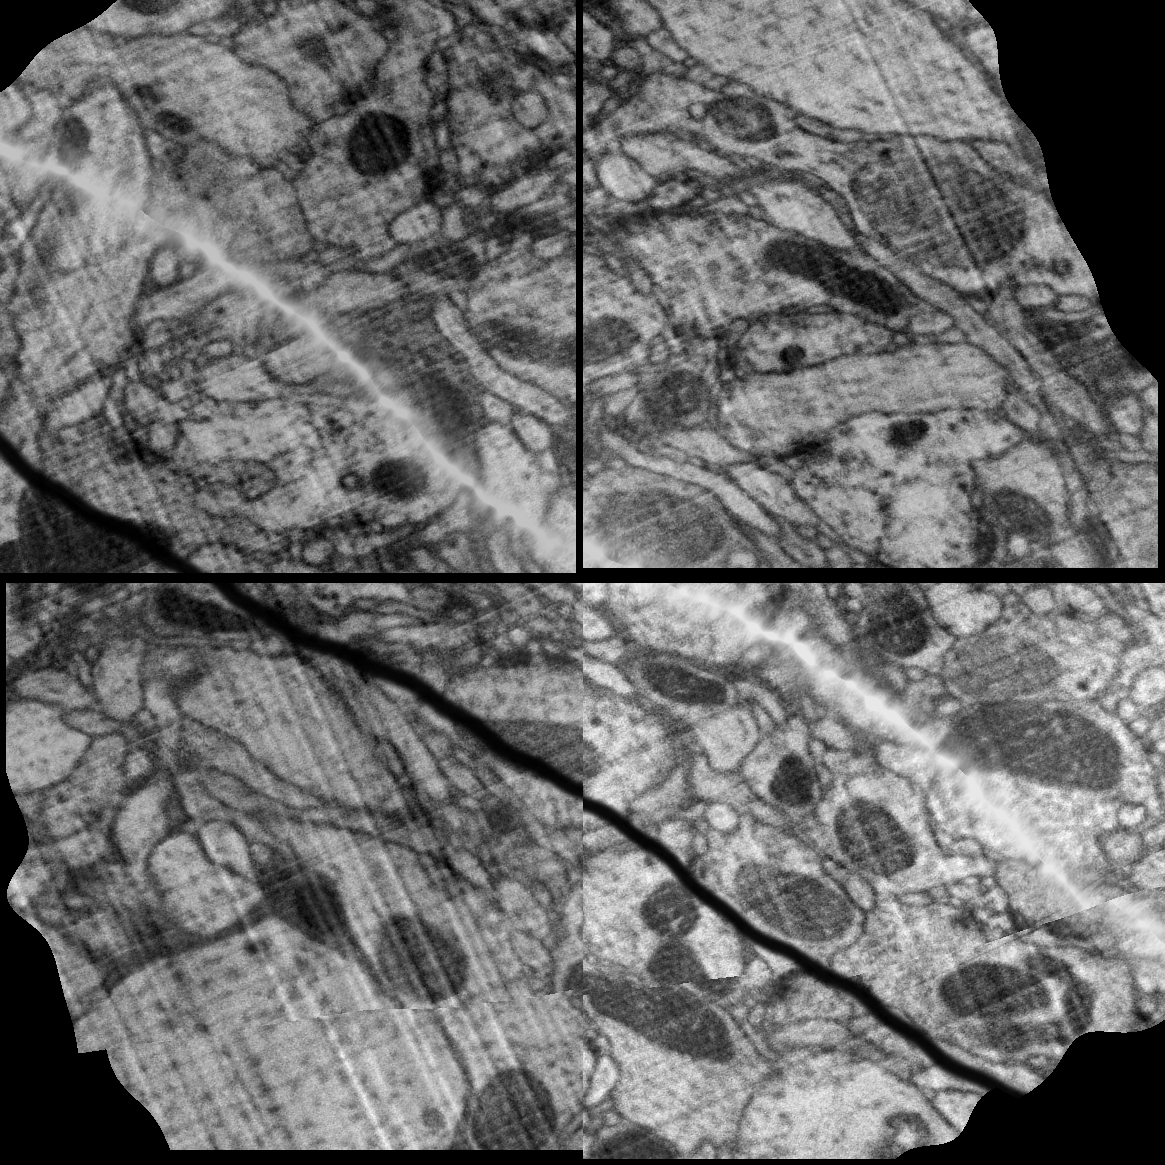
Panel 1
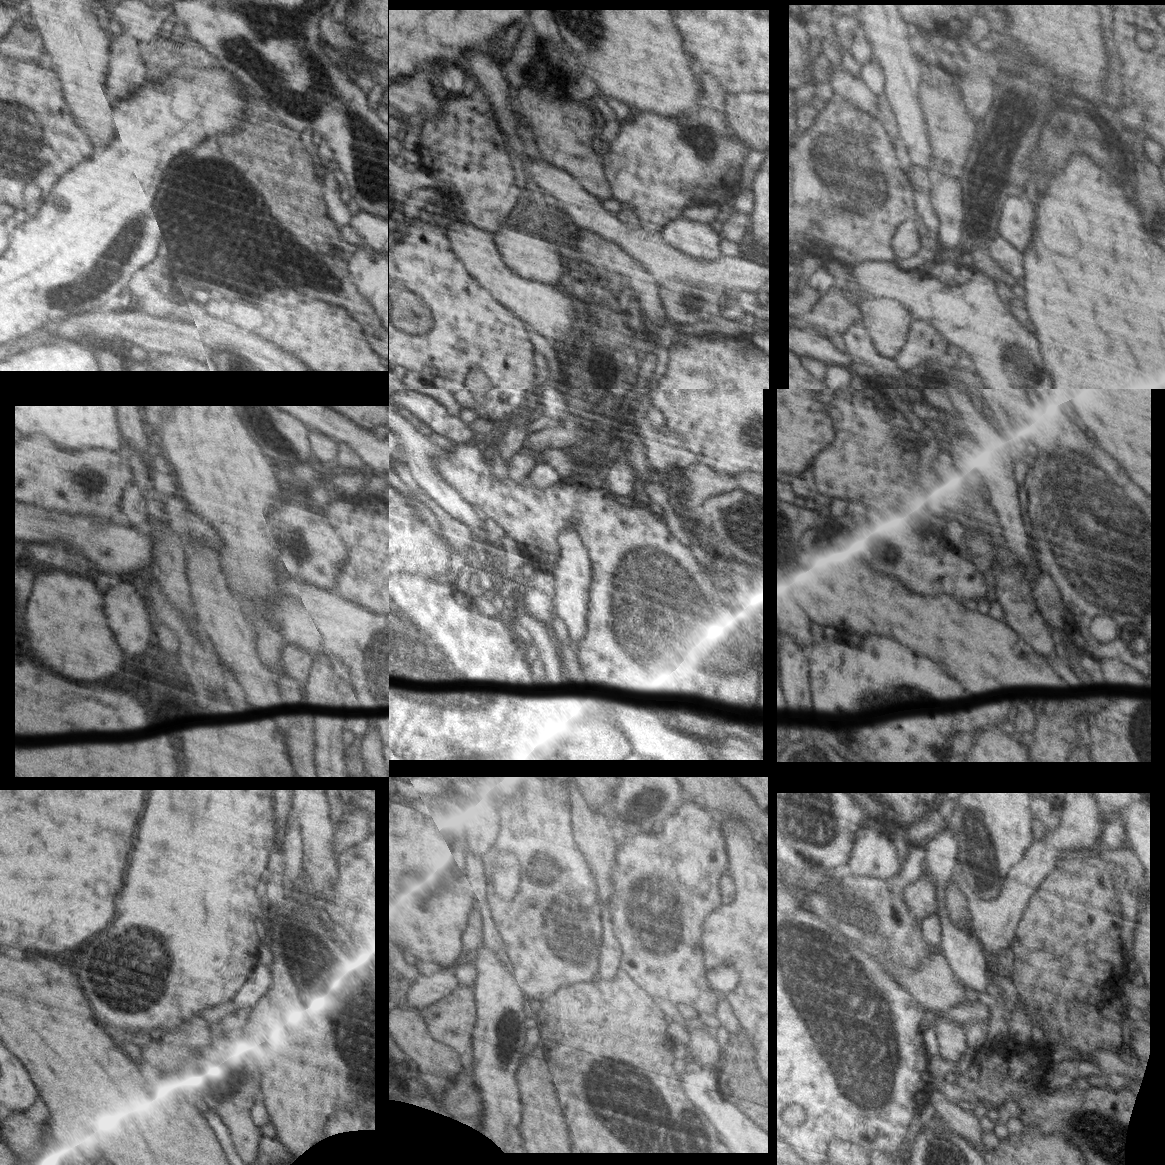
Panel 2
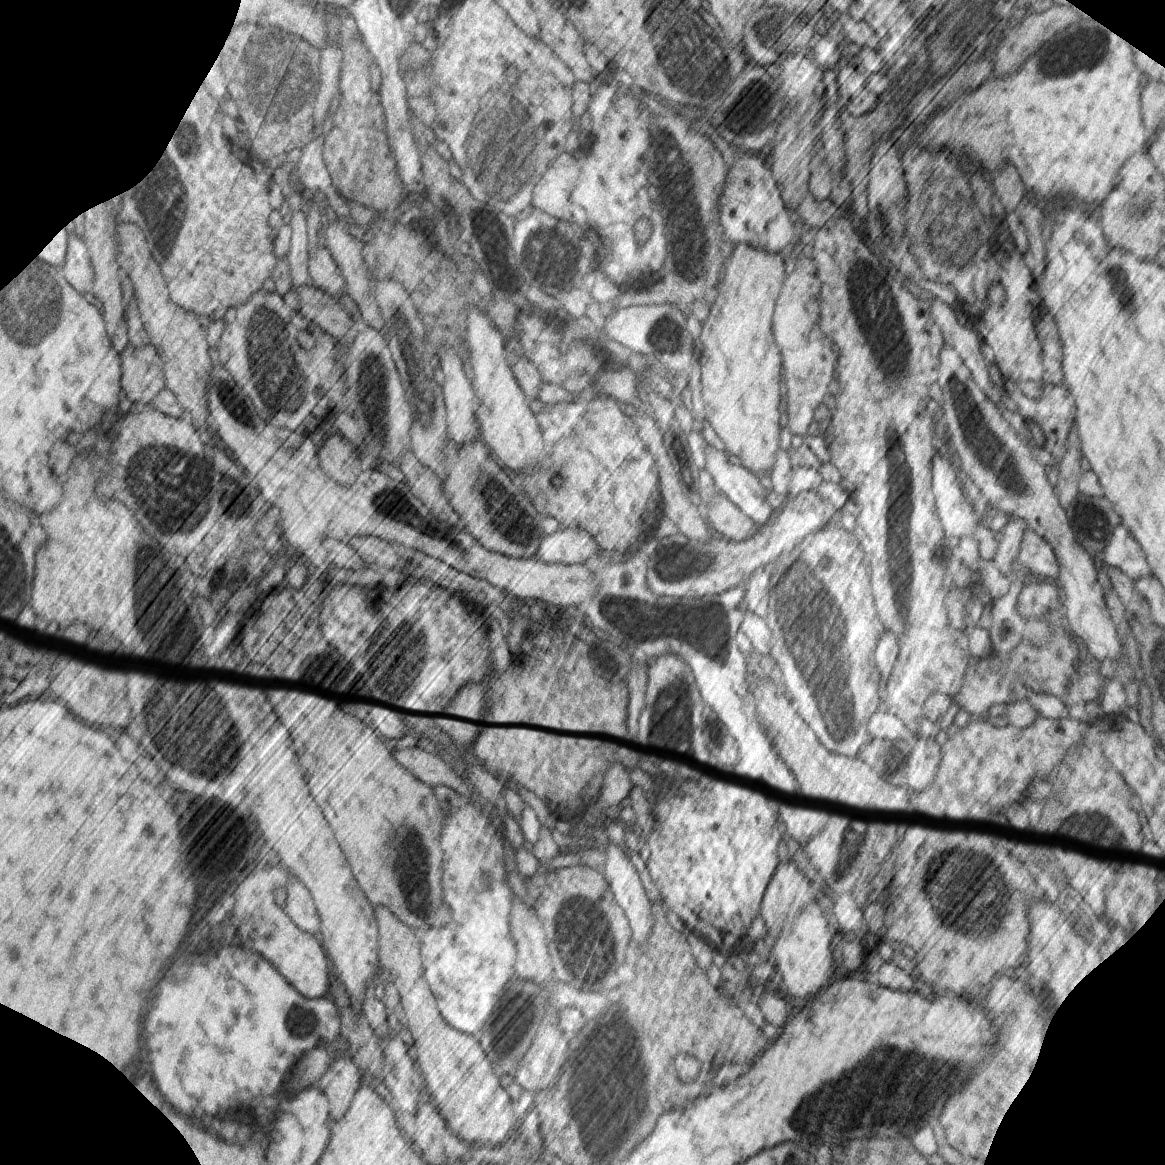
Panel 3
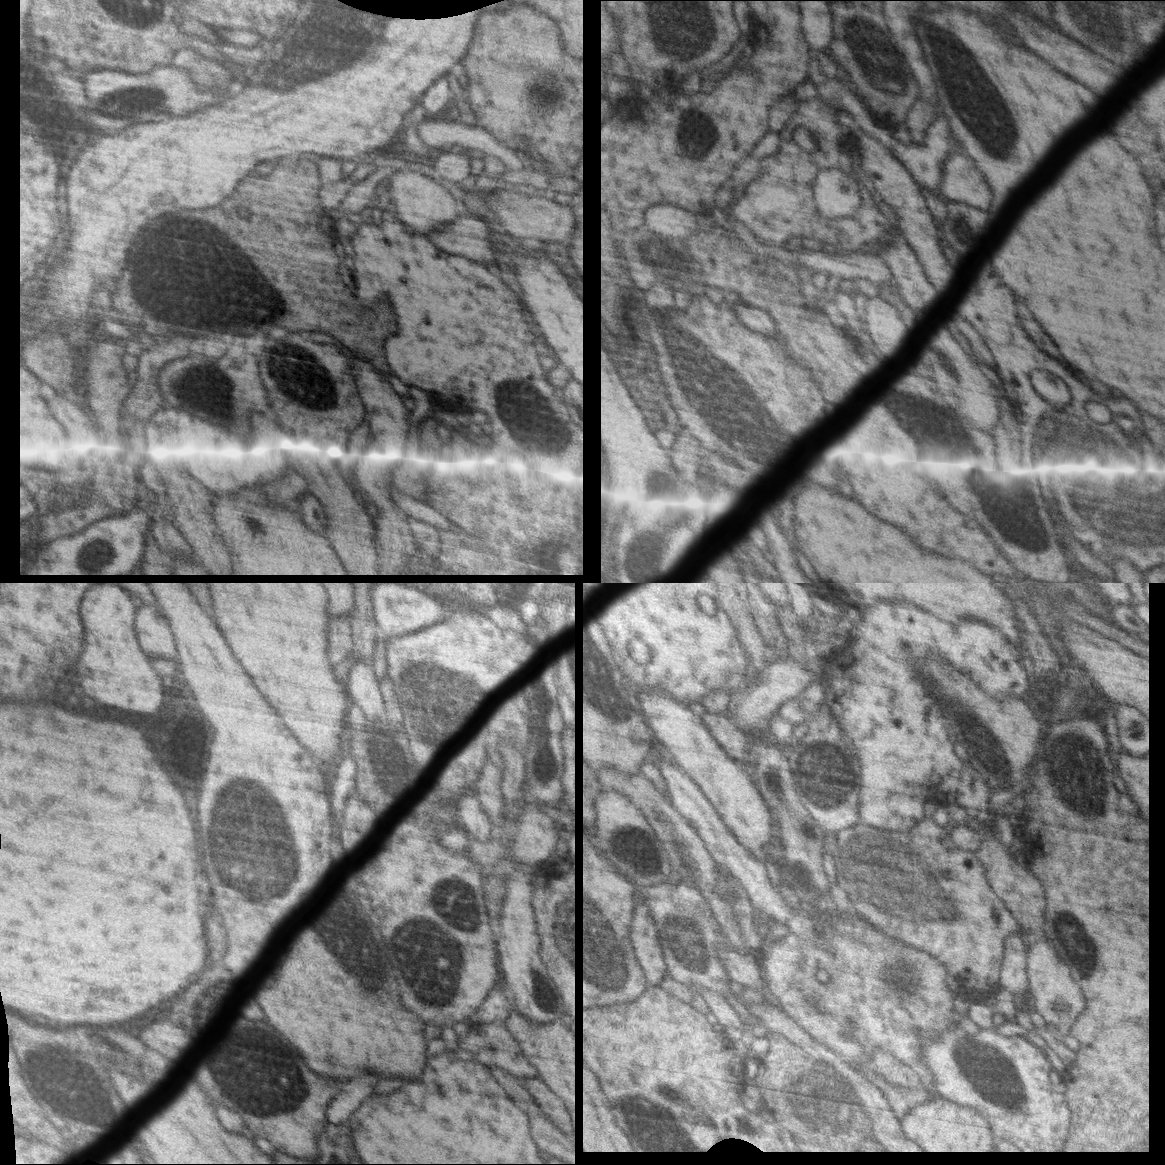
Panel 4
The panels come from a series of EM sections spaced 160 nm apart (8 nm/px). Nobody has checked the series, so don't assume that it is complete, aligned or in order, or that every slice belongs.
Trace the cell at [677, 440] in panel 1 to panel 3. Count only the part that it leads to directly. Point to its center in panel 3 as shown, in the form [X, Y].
[727, 520]

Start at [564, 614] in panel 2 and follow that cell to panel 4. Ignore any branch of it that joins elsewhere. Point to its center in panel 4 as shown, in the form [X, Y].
[660, 548]

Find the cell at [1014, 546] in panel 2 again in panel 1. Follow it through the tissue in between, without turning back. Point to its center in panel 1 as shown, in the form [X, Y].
[789, 204]

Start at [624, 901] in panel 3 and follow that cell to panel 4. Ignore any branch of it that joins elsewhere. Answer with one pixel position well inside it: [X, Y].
[389, 419]

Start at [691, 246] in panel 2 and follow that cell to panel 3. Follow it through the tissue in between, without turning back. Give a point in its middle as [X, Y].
[923, 765]

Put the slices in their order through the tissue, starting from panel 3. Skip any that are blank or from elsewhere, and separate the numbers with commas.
3, 4, 1, 2

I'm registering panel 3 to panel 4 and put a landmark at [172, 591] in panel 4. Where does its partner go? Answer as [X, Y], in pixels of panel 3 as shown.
[346, 922]

